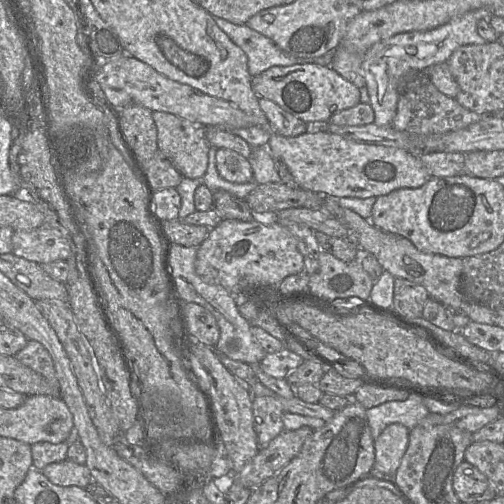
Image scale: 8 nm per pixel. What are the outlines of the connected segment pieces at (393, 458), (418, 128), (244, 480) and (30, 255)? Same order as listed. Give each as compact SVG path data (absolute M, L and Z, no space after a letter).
M401 423L388 425L375 439L373 470L393 480L409 443L410 429Z
M414 72L409 75L399 94L396 115L391 126L399 131L417 135L441 134L468 127L480 121L483 115L468 110L458 103L455 98L440 92L430 81L426 72Z
M309 426L282 431L266 447L260 448L239 473L231 475L233 483L256 488L296 457L313 431Z
M42 225L33 230L14 230L12 253L38 264L65 261L72 255L69 240L59 231Z

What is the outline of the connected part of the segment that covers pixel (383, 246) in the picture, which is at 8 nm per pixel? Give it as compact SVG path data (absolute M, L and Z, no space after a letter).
M343 208L343 222L348 228L347 241L363 253L374 255L382 268L394 277L404 278L422 285L430 297L451 308L454 312L466 314L471 321L492 325L496 311L486 305L469 301L461 292L463 259L418 250L407 238L375 227L351 209Z

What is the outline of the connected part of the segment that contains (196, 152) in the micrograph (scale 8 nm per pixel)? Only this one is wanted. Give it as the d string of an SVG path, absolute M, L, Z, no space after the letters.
M153 111L152 117L157 127L158 150L183 177L202 178L207 169L210 147L204 136L205 126L195 125L184 118L167 112Z

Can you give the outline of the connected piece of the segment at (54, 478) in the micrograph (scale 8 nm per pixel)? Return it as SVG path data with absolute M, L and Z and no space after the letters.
M68 459L47 465L42 473L50 482L62 487L86 488L92 481L90 470L85 464L79 465Z

